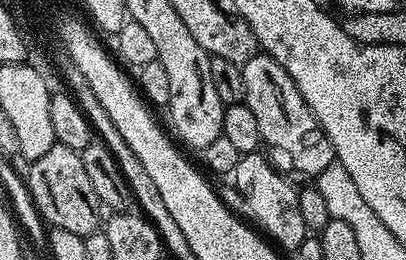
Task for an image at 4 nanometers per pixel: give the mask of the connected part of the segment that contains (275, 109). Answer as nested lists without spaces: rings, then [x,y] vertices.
[[[263,51],[257,52],[255,57],[250,58],[242,66],[242,83],[246,83],[244,104],[248,105],[251,113],[254,114],[254,120],[258,123],[260,140],[265,146],[273,145],[278,152],[285,153],[292,160],[292,165],[298,172],[309,173],[309,178],[312,179],[322,171],[326,171],[326,167],[333,165],[334,154],[330,139],[322,131],[322,127],[310,111],[306,99],[302,99],[298,87],[294,87],[294,79],[290,79],[290,75],[286,75],[286,71],[273,57]]]

